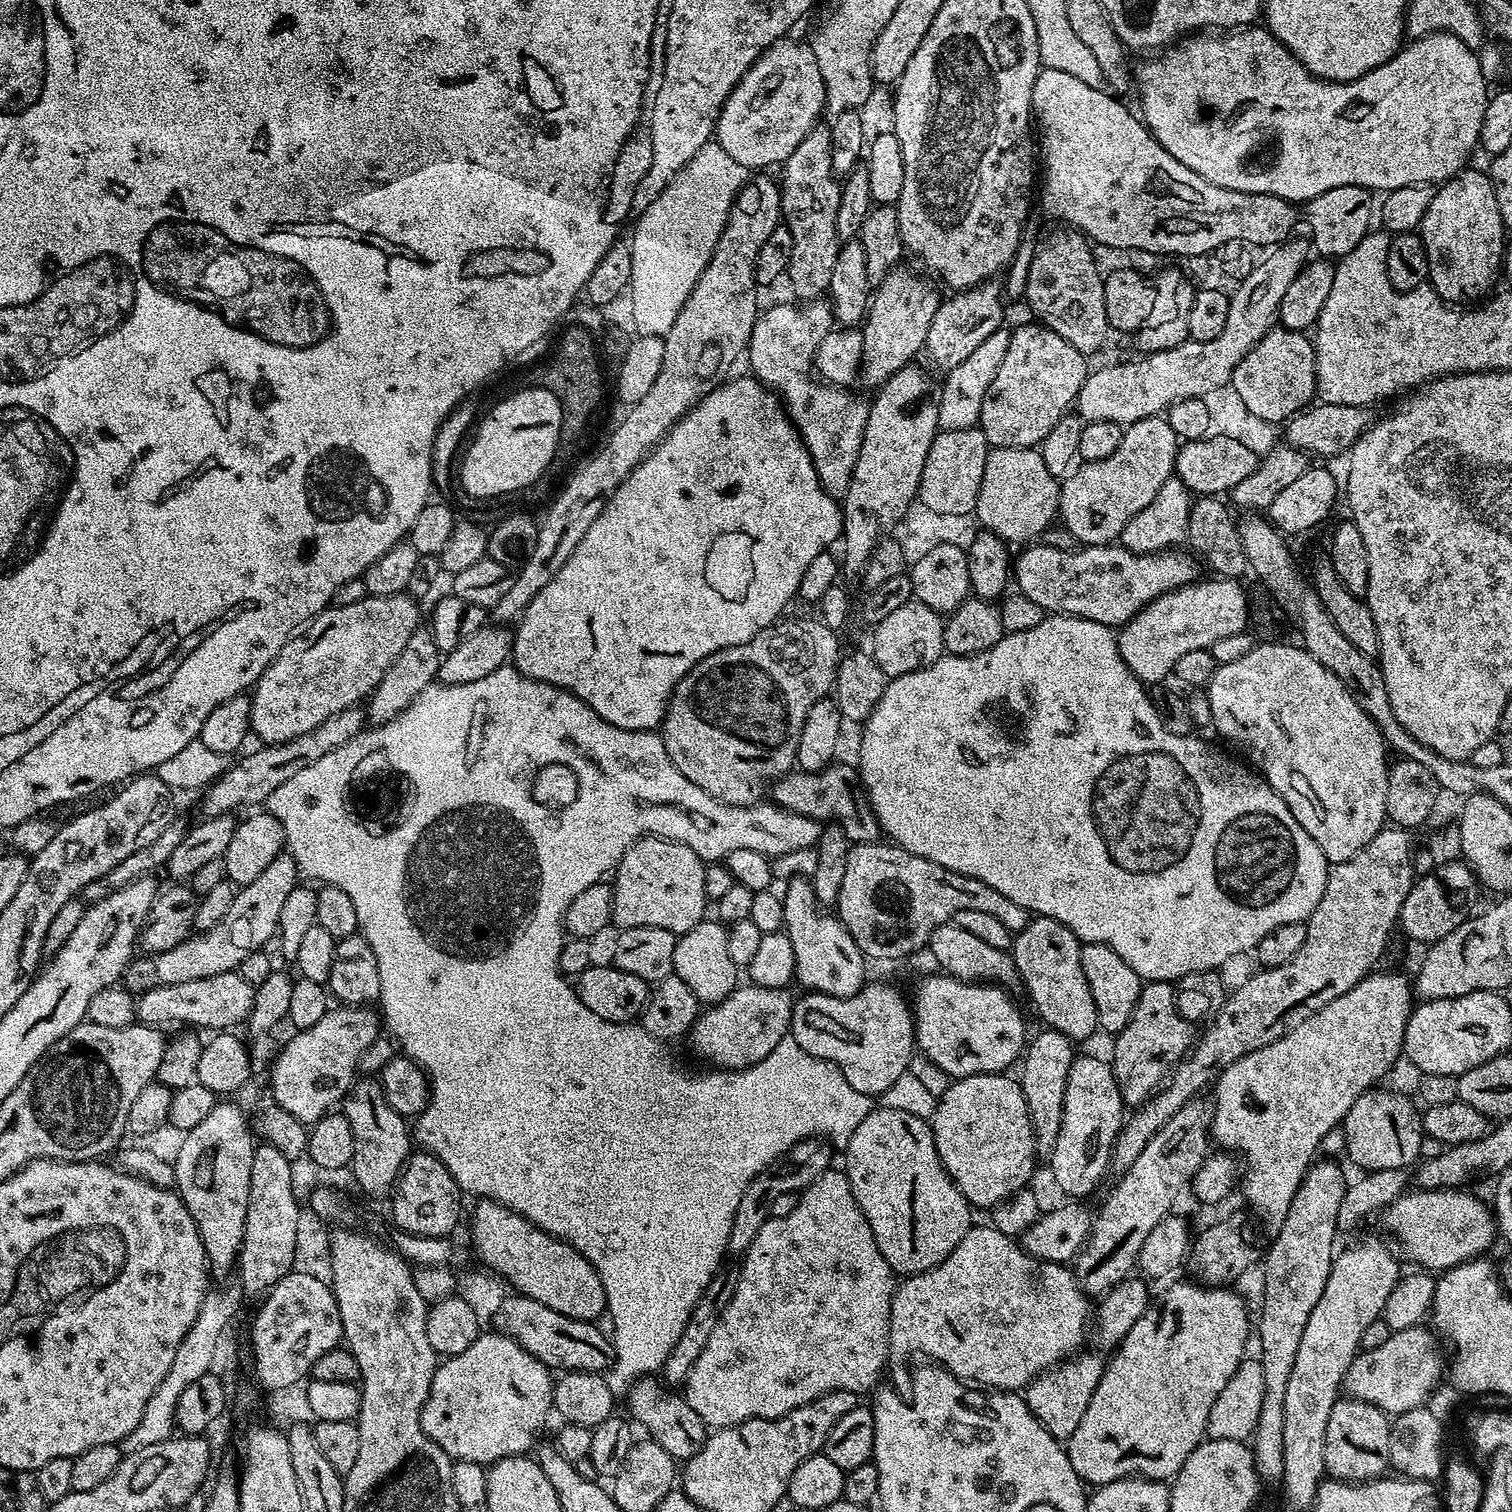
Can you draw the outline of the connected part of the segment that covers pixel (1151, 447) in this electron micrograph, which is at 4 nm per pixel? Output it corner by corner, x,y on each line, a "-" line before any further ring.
1163,415
1147,416
1138,422
1127,425
1122,434
1122,442
1118,442
1118,450
1110,454
1110,458
1090,460
1081,463
1075,474
1063,477
1060,485
1060,511
1059,523
1068,527
1070,535
1081,545
1110,544
1119,541
1122,530
1138,510
1150,506
1154,494
1162,487
1176,470
1176,449
1178,437
1170,422

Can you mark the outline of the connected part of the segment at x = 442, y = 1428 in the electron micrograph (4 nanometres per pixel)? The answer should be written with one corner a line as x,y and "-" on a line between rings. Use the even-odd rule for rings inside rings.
499,1330
485,1331
479,1338
474,1341
467,1350
462,1350
462,1354
447,1357
443,1362
437,1363
436,1373
430,1382
430,1394
426,1398
426,1402
422,1406
422,1414
420,1415
420,1425
424,1433
434,1442
438,1442
438,1446
442,1446
444,1453
452,1457
453,1461
469,1460
475,1464
483,1464
491,1466
497,1460
501,1460
506,1456
522,1456
529,1451
528,1447
536,1440
536,1428
540,1428
547,1418
548,1412
553,1411
552,1390
554,1387
554,1376
548,1365
536,1358
534,1354
527,1352
521,1344
514,1338
504,1335

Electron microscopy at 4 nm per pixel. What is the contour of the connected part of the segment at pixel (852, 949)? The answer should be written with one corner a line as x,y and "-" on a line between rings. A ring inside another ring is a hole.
811,879
792,880
788,884
788,889
782,892
784,901
784,926
783,931
796,941
796,975
795,983
801,984
801,989
825,992
828,996
852,996
859,988
864,987
866,977
864,977
864,964
866,957
861,952
860,947
854,942
854,938
849,934
846,926
840,920
839,915
825,910
820,901
816,899
812,889

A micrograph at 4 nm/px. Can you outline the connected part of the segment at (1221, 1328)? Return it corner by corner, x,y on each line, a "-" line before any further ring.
1180,1280
1177,1284
1172,1284
1157,1300
1155,1297
1142,1314
1142,1318
1138,1318
1138,1322
1134,1322
1134,1326
1130,1326
1128,1333
1111,1353
1112,1360
1110,1356
1105,1363
1102,1378
1090,1398
1090,1406
1086,1406
1086,1414
1082,1414
1082,1422
1078,1422
1078,1430
1074,1430
1074,1434
1066,1442
1070,1466
1074,1466
1074,1470
1080,1475
1085,1485
1109,1484
1122,1479
1123,1476
1144,1476
1147,1480
1171,1481
1172,1477
1176,1475
1176,1471
1182,1466
1182,1462
1186,1462
1186,1458
1190,1458
1192,1451
1206,1438
1210,1406
1214,1406
1214,1398
1218,1398
1218,1394
1222,1394
1222,1386
1226,1386
1226,1382
1230,1382
1234,1370
1246,1358
1244,1343
1248,1340
1248,1308
1244,1305
1243,1298
1238,1293
1232,1292
1236,1290
1231,1287
1205,1286
1189,1280

